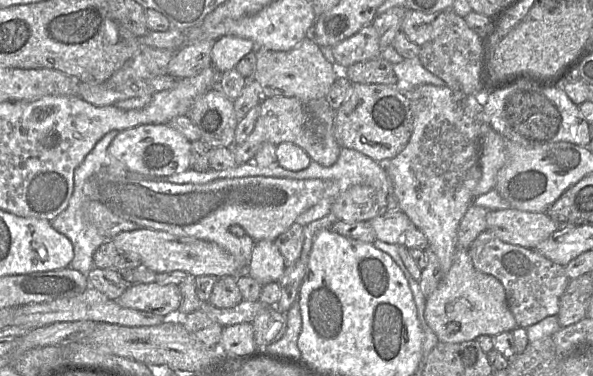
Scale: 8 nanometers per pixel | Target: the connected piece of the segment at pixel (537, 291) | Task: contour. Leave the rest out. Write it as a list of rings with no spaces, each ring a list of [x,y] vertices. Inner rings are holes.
[[[491,231],[480,233],[468,249],[474,267],[496,278],[504,287],[509,310],[519,327],[529,327],[546,317],[556,316],[569,278],[565,267],[552,262],[535,249],[505,243]]]

